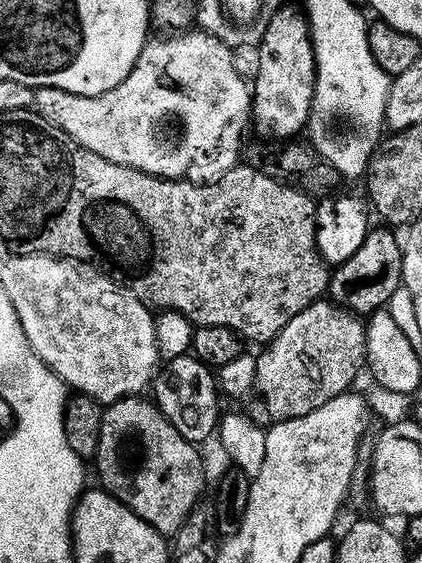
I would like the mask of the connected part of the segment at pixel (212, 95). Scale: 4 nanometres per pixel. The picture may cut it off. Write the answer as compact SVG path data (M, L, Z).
M192 27L186 31L175 31L172 32L170 35L159 35L159 38L148 40L147 44L144 45L143 50L141 51L141 55L137 59L137 63L133 66L133 68L129 71L129 75L125 79L121 79L121 83L117 83L117 87L113 87L109 91L105 91L101 95L93 95L92 97L86 97L85 95L77 95L76 93L70 93L69 91L61 91L57 87L45 87L44 89L36 88L35 89L35 103L34 103L34 110L37 113L40 113L42 117L45 119L49 119L49 123L53 123L57 127L61 127L64 129L65 132L68 133L74 139L75 142L77 142L81 147L85 147L89 151L93 151L97 155L101 155L101 159L109 159L109 163L117 163L118 165L124 165L125 167L133 167L137 171L145 171L149 175L153 175L154 177L169 177L172 179L183 179L188 176L187 173L190 171L191 168L194 167L195 164L198 163L199 160L202 159L202 157L207 157L210 155L211 152L214 151L214 149L228 149L229 152L235 153L239 149L239 140L243 137L243 132L246 131L247 125L249 129L249 122L252 120L251 115L251 94L253 92L252 86L249 84L248 78L247 81L245 78L242 77L241 74L239 74L239 69L237 66L235 66L235 57L233 54L232 46L223 42L219 37L215 37L211 33L206 33L202 31L202 29L198 27Z

